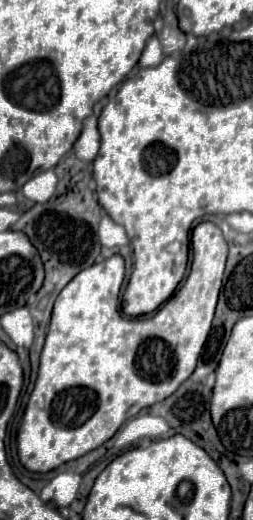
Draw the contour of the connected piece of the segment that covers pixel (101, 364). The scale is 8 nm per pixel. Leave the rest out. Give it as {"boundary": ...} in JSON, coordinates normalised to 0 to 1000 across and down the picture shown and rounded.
{"boundary":[[[794,427],[763,438],[763,454],[755,454],[755,465],[763,465],[763,504],[755,504],[755,523],[739,531],[739,538],[723,542],[723,550],[597,608],[597,612],[542,612],[518,619],[518,612],[486,612],[478,600],[470,600],[470,569],[474,554],[494,535],[494,508],[486,508],[486,496],[478,492],[439,492],[391,508],[368,508],[336,519],[320,519],[304,531],[296,531],[253,554],[241,558],[241,569],[225,569],[209,588],[209,612],[202,612],[202,627],[194,627],[194,638],[186,638],[186,650],[178,650],[178,665],[162,673],[162,700],[154,700],[154,719],[146,719],[146,735],[138,735],[138,746],[123,754],[123,765],[115,765],[115,777],[99,785],[99,796],[91,796],[91,808],[83,808],[83,827],[75,827],[75,838],[67,838],[67,862],[75,862],[75,885],[83,892],[123,904],[123,908],[202,908],[217,900],[233,900],[241,892],[273,888],[273,885],[304,885],[320,881],[328,873],[391,862],[399,854],[415,854],[462,827],[470,819],[502,808],[502,804],[526,804],[542,792],[557,792],[565,785],[597,785],[605,777],[668,765],[771,712],[771,700],[779,700],[779,688],[810,665],[810,654],[826,646],[826,635],[834,635],[834,615],[842,615],[842,604],[850,604],[858,588],[858,569],[866,569],[874,554],[881,550],[881,531],[889,519],[889,500],[897,500],[897,465],[874,450],[874,442],[842,431],[842,427]]]}

